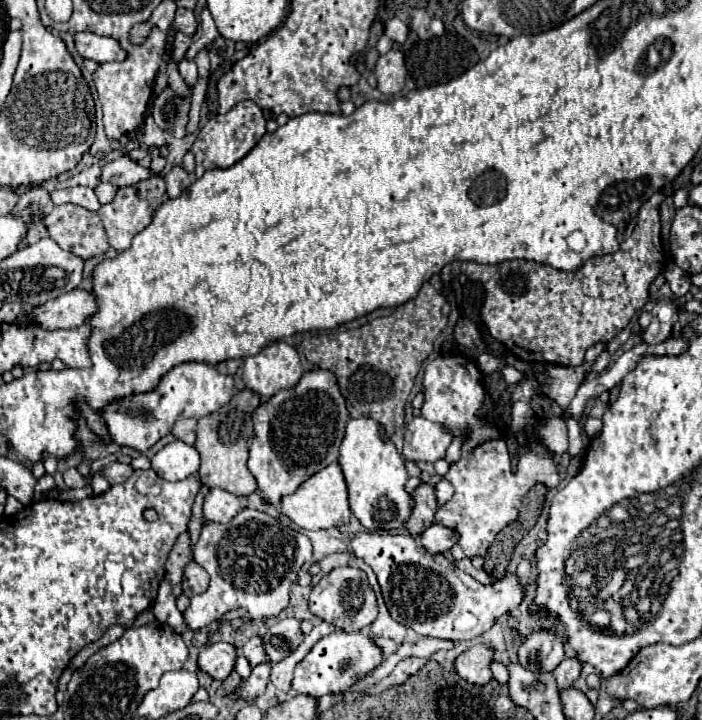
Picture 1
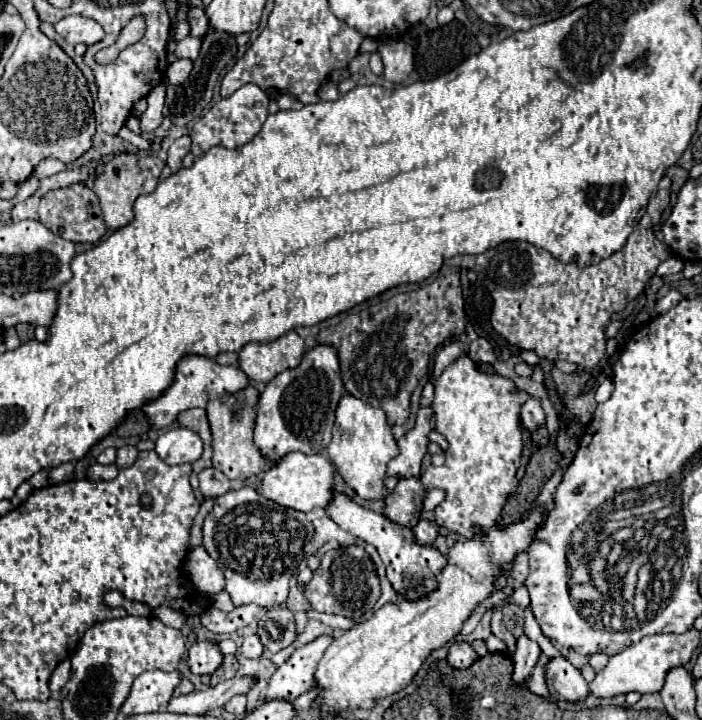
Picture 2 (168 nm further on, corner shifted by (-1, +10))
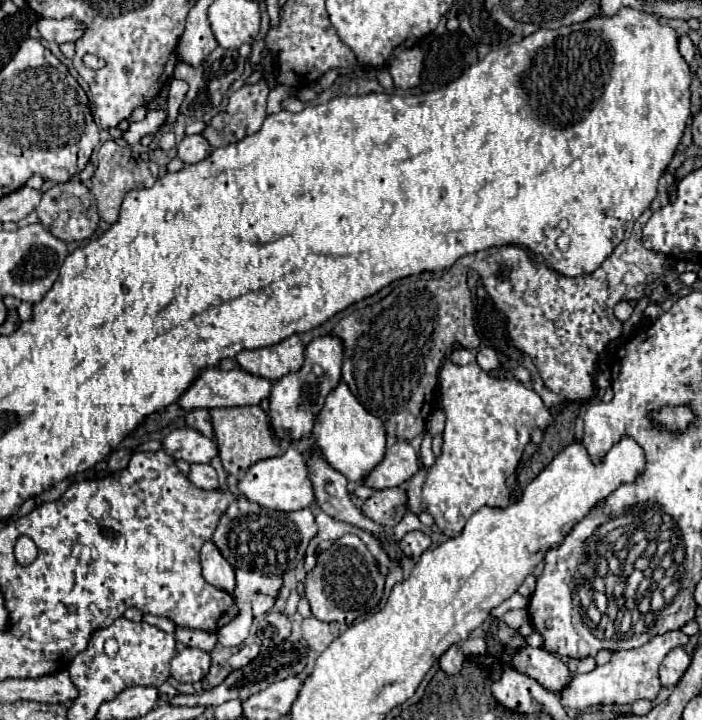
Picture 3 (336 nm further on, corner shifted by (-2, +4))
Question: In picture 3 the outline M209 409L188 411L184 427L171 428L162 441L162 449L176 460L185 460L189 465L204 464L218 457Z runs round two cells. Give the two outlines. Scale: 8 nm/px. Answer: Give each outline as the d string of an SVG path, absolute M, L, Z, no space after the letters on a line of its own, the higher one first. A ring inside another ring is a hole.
M196 409L188 411L184 420L187 427L198 430L201 434L207 436L207 438L214 439L211 415L209 409Z
M187 427L171 428L162 441L162 449L176 460L185 460L189 465L204 464L218 457L218 444L198 430Z

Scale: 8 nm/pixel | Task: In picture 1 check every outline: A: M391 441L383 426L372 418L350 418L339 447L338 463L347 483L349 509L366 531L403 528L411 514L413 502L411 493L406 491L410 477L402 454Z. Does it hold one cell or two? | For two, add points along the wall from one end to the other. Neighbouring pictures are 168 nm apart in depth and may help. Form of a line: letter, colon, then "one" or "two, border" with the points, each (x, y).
A: one

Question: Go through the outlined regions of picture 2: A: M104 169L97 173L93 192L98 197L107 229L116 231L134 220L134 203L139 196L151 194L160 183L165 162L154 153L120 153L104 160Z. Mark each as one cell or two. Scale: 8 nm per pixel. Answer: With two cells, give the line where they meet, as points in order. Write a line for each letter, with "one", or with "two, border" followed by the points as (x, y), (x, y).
A: one

